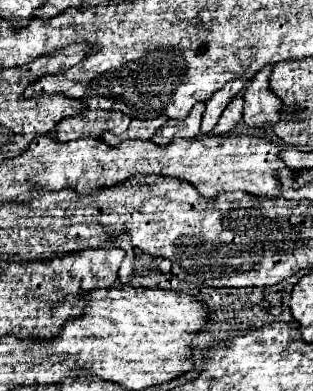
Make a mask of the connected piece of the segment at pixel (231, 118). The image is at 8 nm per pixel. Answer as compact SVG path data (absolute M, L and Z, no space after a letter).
M240 96L232 98L230 104L226 106L226 110L222 112L218 124L214 126L212 134L214 134L214 136L220 136L220 134L228 134L230 130L234 130L234 126L236 126L236 124L240 122L240 118L242 118L242 108L244 108L244 100L242 100Z

